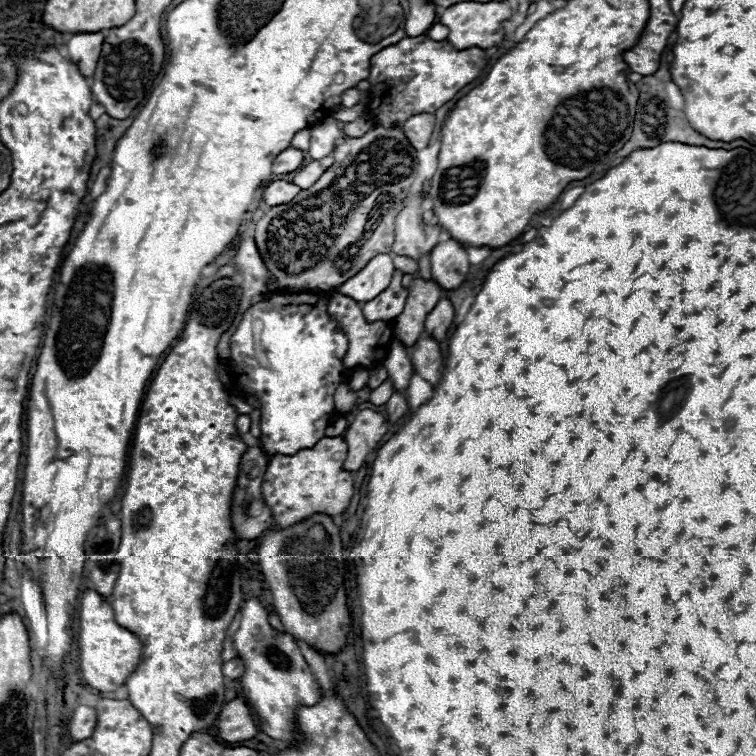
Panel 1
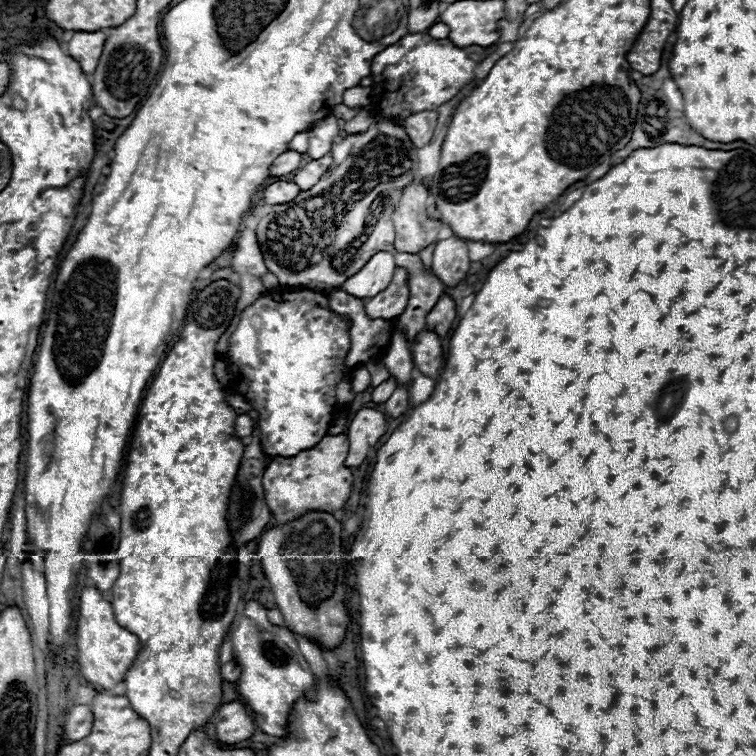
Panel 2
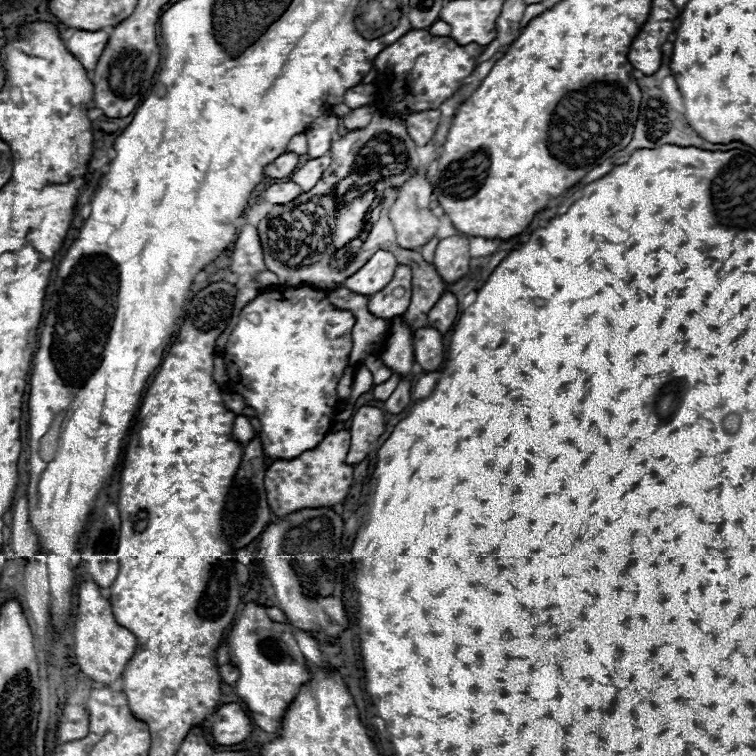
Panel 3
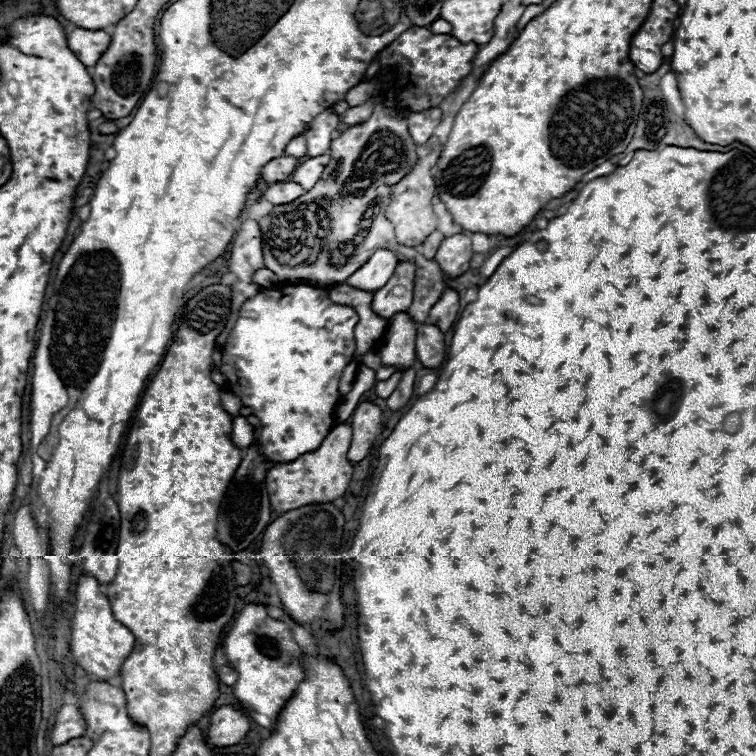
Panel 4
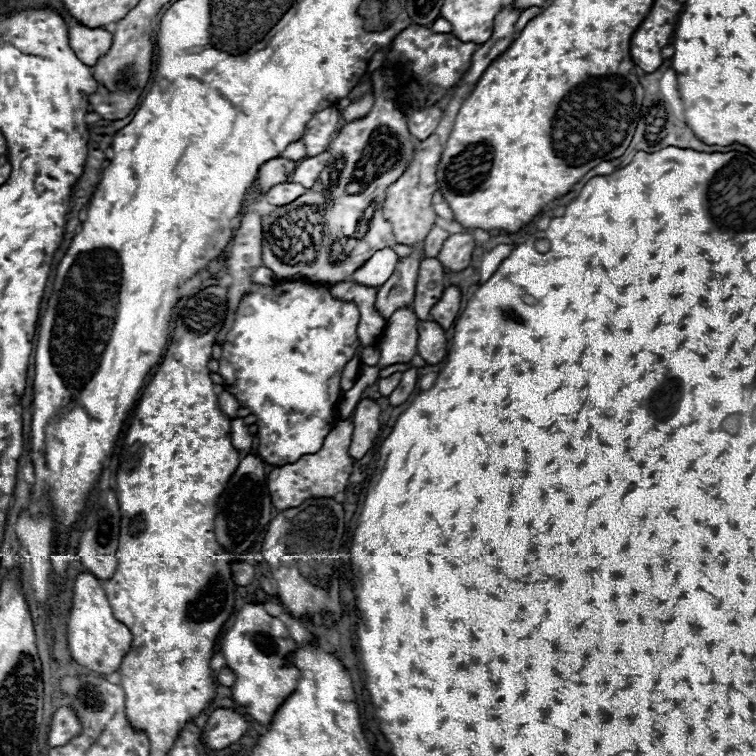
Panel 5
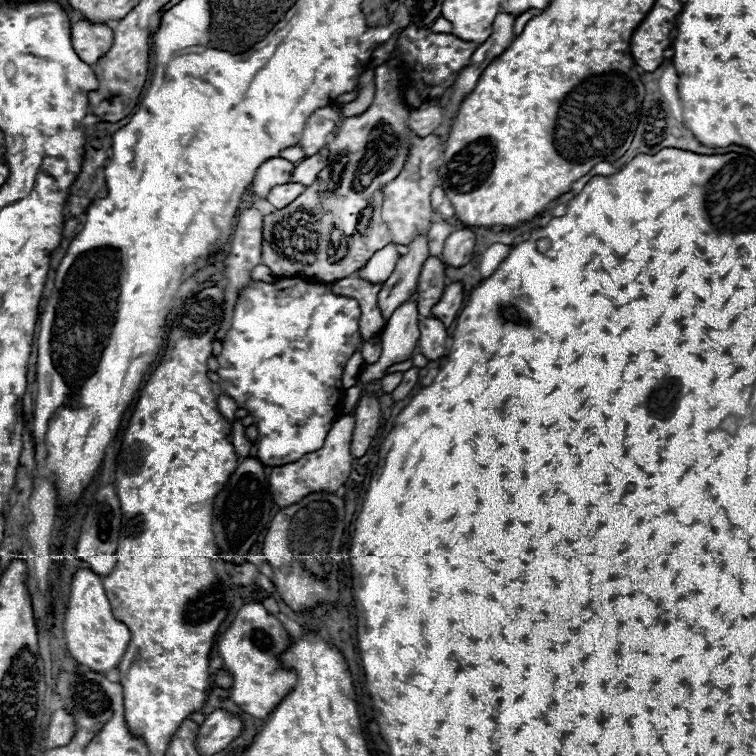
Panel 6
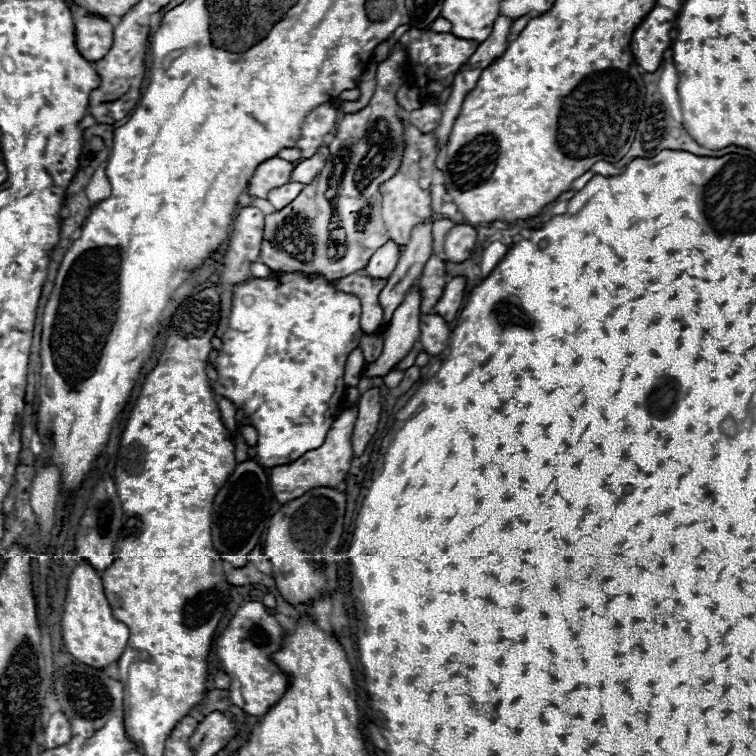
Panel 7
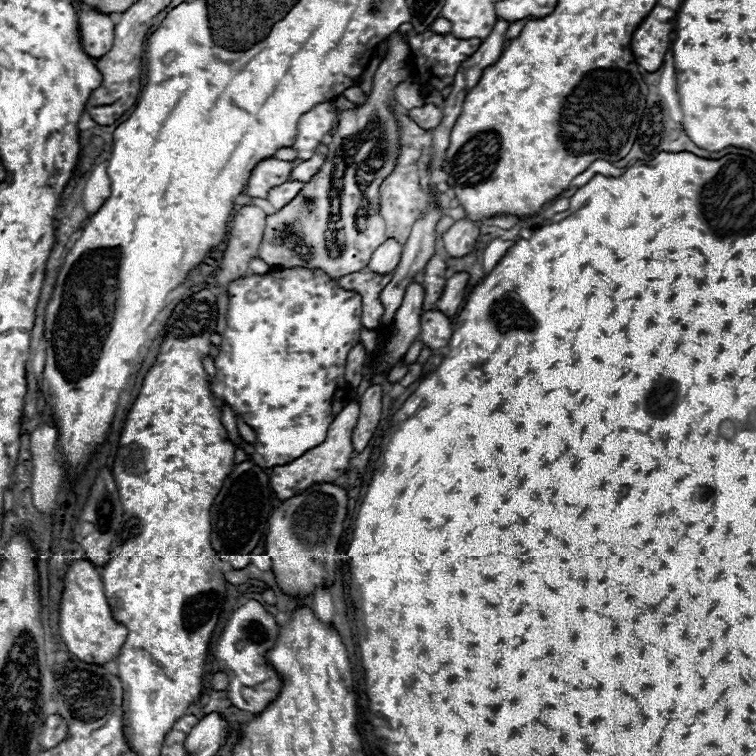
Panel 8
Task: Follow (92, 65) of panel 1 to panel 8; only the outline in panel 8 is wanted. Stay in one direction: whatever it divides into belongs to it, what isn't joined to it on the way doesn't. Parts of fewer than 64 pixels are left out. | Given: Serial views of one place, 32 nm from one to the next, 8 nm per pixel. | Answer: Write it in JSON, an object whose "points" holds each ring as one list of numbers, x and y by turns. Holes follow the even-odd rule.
{"points":[[78,10,80,44,90,58,100,58,112,48,114,22,108,14,96,10]]}

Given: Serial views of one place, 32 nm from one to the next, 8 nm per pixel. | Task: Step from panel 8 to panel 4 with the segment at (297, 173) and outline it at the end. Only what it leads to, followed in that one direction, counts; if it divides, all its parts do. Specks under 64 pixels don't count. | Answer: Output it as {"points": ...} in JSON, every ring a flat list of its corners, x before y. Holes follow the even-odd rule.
{"points":[[316,156,316,158,308,158,306,162,302,162,294,172,292,172,292,180,296,180,296,184,300,184,304,190,310,190,318,180,320,174,324,172,324,168,330,164,330,156]]}

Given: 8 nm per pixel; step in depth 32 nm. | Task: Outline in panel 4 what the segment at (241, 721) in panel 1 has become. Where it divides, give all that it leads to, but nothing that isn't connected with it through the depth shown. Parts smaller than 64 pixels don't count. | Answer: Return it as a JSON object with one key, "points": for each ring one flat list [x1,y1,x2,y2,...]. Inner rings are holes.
{"points":[[222,706,212,712,208,726,208,744,210,746,232,746,238,744,250,732,250,720,236,706]]}

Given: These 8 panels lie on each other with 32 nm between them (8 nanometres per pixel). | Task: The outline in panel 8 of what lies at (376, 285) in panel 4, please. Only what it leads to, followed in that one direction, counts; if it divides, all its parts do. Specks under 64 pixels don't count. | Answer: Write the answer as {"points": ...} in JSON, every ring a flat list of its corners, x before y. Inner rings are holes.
{"points":[[388,238,380,248,376,248,376,252,372,254,370,262,368,262,368,270,374,272,374,274,390,274,396,264,400,262,400,254,402,254,402,246]]}

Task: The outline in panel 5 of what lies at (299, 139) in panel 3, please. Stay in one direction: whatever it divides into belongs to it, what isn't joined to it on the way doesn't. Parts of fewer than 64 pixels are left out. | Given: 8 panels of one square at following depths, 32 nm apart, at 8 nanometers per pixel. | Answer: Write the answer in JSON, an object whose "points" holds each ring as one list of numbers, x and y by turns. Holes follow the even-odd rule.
{"points":[[300,138,300,140,296,140,296,142,292,142,284,152,282,152,282,156,284,158,292,158,292,160,300,160,300,158,304,158,306,156,306,146,304,146,304,140]]}

